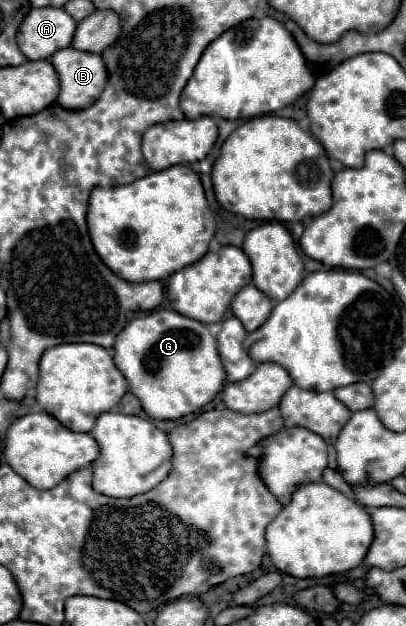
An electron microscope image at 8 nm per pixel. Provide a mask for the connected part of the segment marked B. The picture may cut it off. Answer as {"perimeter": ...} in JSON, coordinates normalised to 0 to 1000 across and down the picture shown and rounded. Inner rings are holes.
{"perimeter":[[[145,78],[126,91],[131,107],[145,117],[150,149],[140,168],[170,177],[200,177],[224,171],[264,129],[264,110],[249,91],[234,85],[190,85],[190,78]]]}

